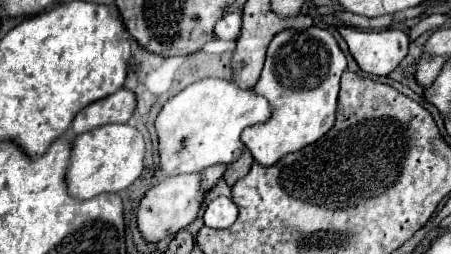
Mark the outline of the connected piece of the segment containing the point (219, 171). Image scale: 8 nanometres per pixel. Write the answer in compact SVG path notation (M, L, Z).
M214 166L214 168L206 168L206 170L202 170L202 176L204 176L204 180L206 180L206 184L210 184L210 188L214 188L216 186L216 182L218 182L218 178L224 174L224 170L226 170L226 166Z

